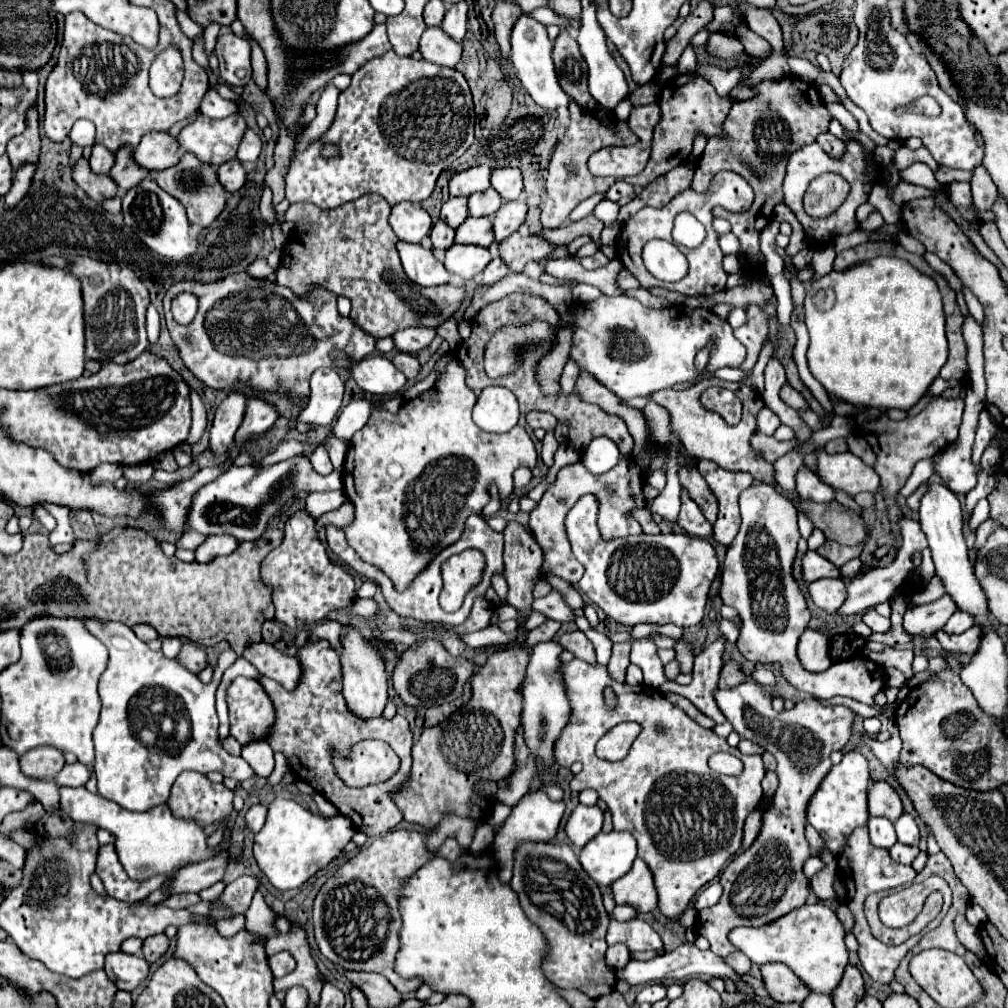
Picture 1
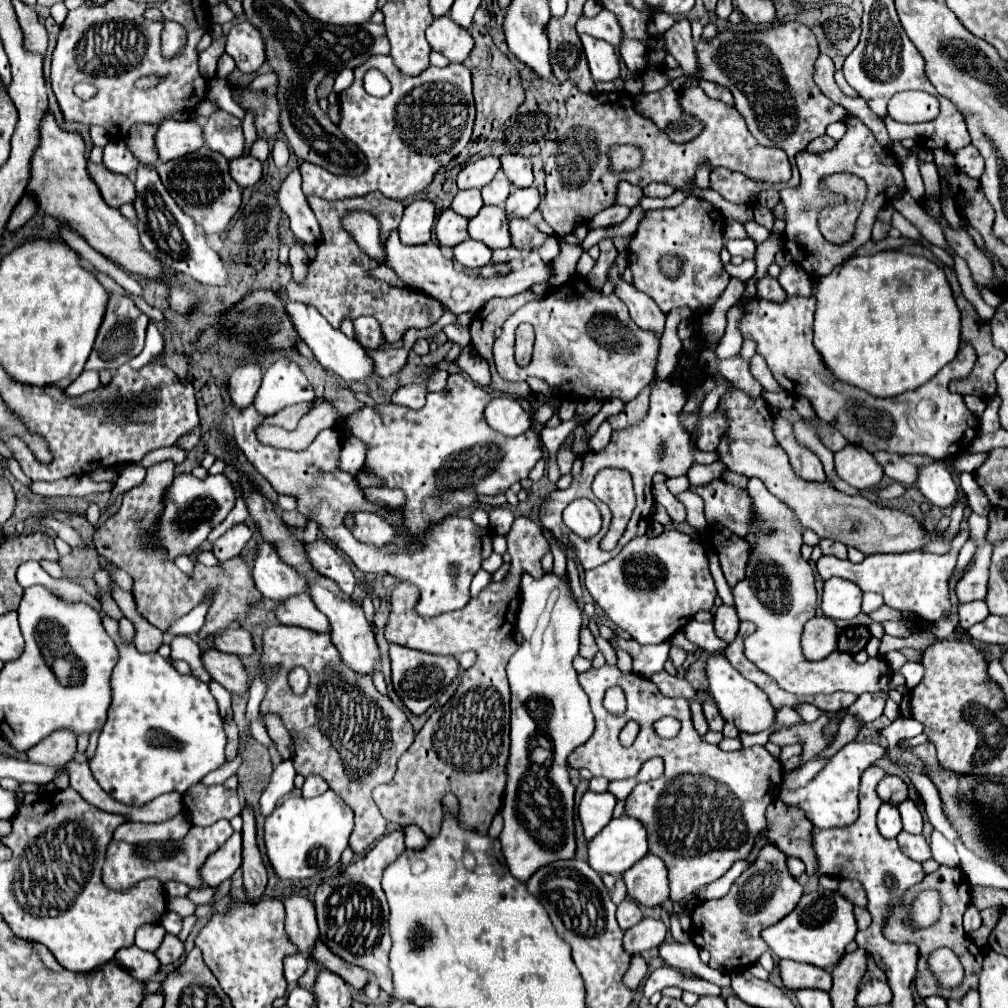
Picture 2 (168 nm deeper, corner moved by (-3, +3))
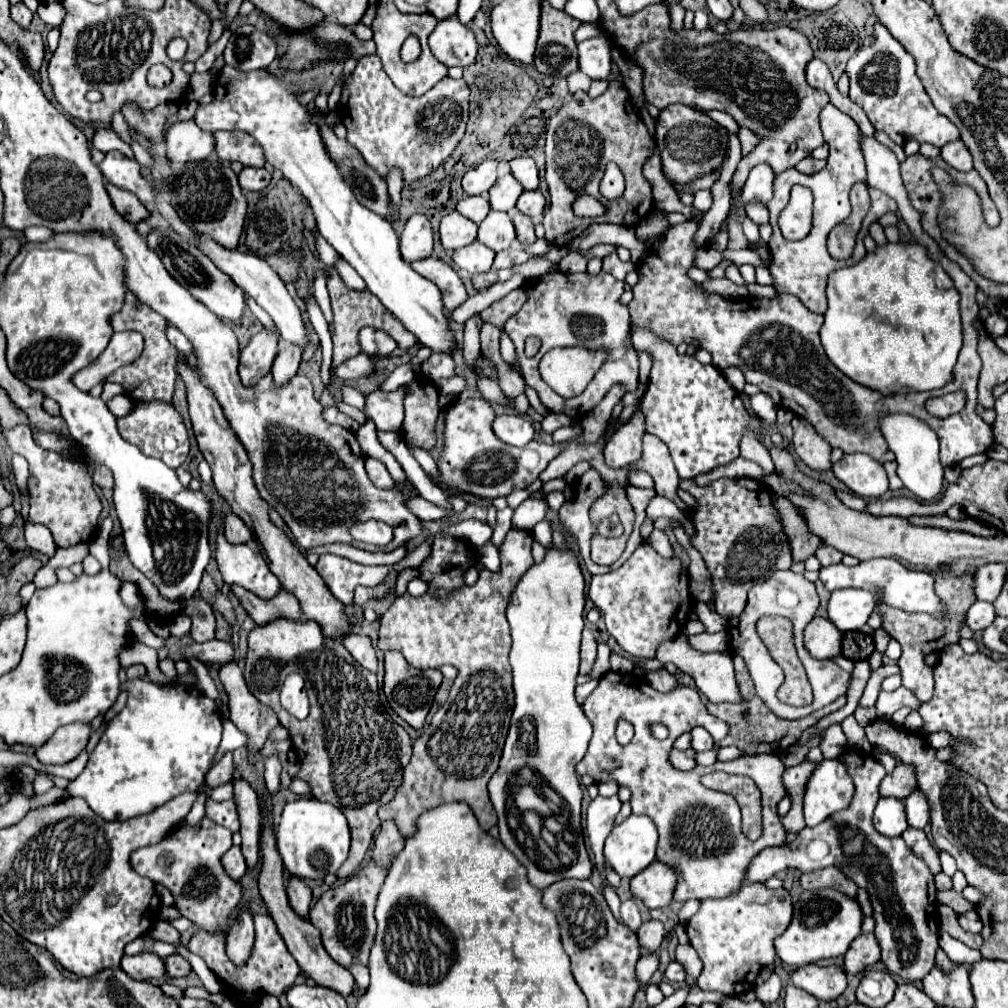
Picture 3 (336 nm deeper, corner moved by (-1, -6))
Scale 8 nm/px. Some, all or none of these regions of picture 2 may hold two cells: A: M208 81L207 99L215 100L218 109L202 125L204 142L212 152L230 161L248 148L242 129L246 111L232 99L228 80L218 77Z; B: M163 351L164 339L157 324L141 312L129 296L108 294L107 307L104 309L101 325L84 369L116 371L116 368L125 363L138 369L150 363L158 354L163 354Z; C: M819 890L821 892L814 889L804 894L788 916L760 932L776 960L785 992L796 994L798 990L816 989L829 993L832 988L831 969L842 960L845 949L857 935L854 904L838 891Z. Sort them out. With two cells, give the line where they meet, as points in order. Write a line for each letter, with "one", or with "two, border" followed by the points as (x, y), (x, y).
A: two, border (218, 109), (224, 109), (241, 121)
B: two, border (150, 320), (146, 325), (142, 350), (129, 362)
C: two, border (776, 960), (778, 958), (792, 959), (830, 970)

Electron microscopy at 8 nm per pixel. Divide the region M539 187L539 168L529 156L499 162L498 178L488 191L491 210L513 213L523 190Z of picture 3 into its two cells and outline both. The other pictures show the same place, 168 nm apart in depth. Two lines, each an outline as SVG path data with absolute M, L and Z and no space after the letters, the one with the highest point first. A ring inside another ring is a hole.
M522 156L508 162L511 173L524 190L535 190L539 187L539 168L529 156Z
M499 162L497 181L487 194L491 210L513 213L523 190L524 187L511 173L508 162Z

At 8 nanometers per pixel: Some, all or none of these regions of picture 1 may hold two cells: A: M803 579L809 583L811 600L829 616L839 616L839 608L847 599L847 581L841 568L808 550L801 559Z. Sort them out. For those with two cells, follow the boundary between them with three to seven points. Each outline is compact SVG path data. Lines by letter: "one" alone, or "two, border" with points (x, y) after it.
A: two, border (843, 578), (817, 578), (809, 584)

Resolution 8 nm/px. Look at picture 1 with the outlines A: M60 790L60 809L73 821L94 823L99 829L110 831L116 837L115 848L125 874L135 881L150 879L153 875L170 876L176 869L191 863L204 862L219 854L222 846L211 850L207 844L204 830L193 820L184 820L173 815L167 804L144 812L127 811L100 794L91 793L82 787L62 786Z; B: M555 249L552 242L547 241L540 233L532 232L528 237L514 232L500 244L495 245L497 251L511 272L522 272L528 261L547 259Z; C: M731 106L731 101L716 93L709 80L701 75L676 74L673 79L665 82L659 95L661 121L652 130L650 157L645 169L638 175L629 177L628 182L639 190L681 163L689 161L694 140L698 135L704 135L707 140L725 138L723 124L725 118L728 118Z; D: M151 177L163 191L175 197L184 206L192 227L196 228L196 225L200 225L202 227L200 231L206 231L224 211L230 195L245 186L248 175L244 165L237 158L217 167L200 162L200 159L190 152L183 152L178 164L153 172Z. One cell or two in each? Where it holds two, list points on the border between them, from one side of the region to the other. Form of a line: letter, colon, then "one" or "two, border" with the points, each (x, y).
A: one
B: one
C: one
D: two, border (218, 167), (216, 169), (217, 179), (229, 195)

